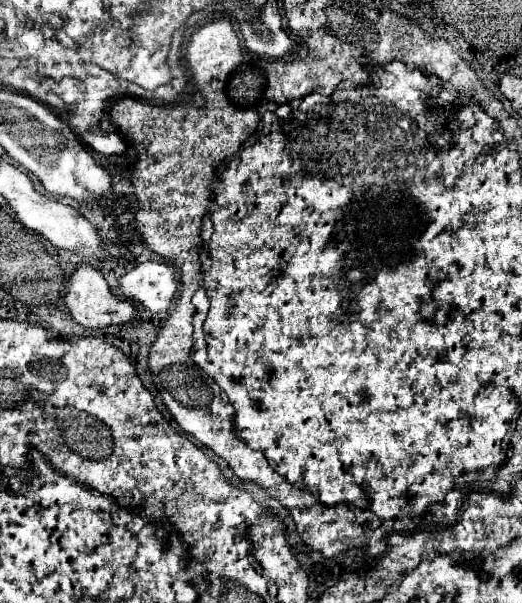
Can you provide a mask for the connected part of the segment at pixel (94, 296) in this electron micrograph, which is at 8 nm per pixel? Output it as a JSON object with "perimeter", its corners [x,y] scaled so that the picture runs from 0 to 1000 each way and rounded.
{"perimeter":[[[151,439],[136,459],[132,459],[132,469],[128,469],[128,489],[125,489],[125,506],[128,512],[136,516],[140,529],[167,542],[167,546],[197,546],[197,542],[209,542],[209,539],[232,539],[232,536],[247,536],[259,529],[262,516],[259,516],[259,506],[251,506],[251,499],[232,499],[224,496],[205,466],[197,463],[193,449],[178,446],[174,439]]]}

